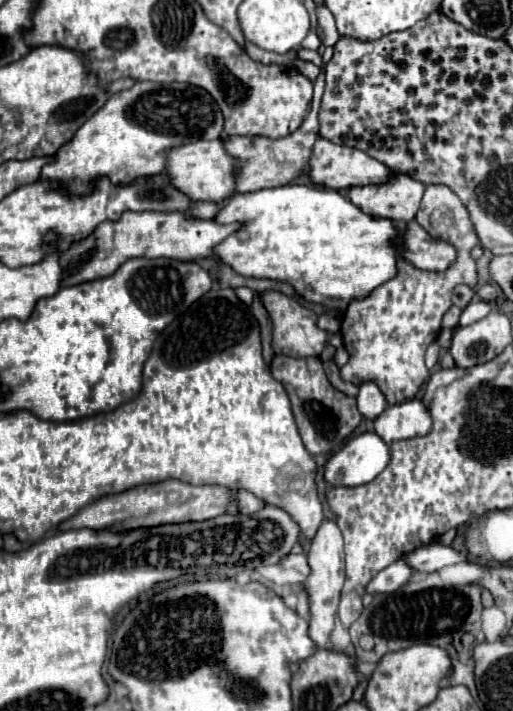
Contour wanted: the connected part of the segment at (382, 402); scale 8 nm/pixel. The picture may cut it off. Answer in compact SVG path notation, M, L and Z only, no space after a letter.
M363 382L359 394L359 412L365 418L375 420L385 408L387 408L387 400L379 390L379 386L375 386L375 382Z

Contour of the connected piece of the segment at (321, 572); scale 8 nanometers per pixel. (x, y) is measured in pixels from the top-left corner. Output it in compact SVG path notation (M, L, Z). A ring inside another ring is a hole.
M323 520L313 544L307 552L309 556L309 566L311 574L307 578L307 592L311 600L311 620L309 620L309 636L317 644L317 648L329 648L331 640L329 634L335 626L335 614L337 614L337 604L339 604L339 594L345 582L345 560L343 560L343 536L339 526L333 520Z

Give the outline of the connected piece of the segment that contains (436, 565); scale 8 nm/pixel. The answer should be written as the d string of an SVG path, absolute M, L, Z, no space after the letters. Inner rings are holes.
M431 542L427 546L421 546L420 551L414 557L407 557L407 562L417 572L435 572L443 566L451 566L465 560L465 554L457 552L451 546L441 546L439 542Z

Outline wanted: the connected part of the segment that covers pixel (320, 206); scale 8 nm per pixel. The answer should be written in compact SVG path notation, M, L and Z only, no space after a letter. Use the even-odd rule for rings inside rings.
M279 186L269 190L257 190L249 194L235 194L215 216L217 222L241 222L243 228L231 234L225 242L215 248L221 262L229 264L241 276L285 280L302 298L310 303L322 299L325 307L338 310L341 319L347 304L353 298L365 298L373 288L387 282L397 274L397 258L401 250L401 232L393 220L375 218L361 212L349 198L341 196L337 190L313 188L313 186Z

